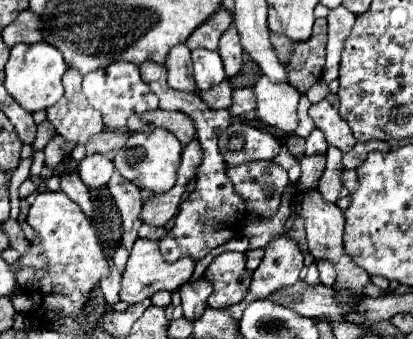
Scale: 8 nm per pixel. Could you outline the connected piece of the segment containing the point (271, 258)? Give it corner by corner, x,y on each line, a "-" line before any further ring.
278,236
266,246
266,254
258,266
258,270
252,274
252,284
250,284
250,296
242,300
242,304
234,304
230,308
230,314
240,322
242,312
246,304
266,298
272,292
296,284
300,278
300,270
304,266
304,256
294,240
288,236

